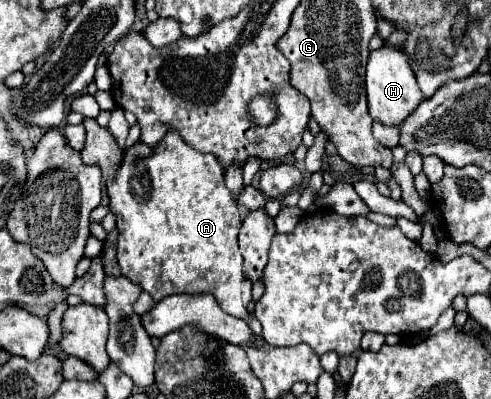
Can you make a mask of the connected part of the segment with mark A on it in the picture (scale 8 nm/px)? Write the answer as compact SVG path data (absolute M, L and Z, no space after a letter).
M175 132L165 134L157 148L149 148L143 142L125 150L125 158L113 182L107 184L107 194L111 198L109 208L117 220L117 262L121 274L145 292L151 294L155 302L171 294L213 294L219 306L237 318L243 318L255 336L259 336L259 320L251 318L241 302L241 252L237 246L237 234L241 228L241 216L233 202L231 192L223 180L223 168L219 160L209 154L195 152L183 138Z

